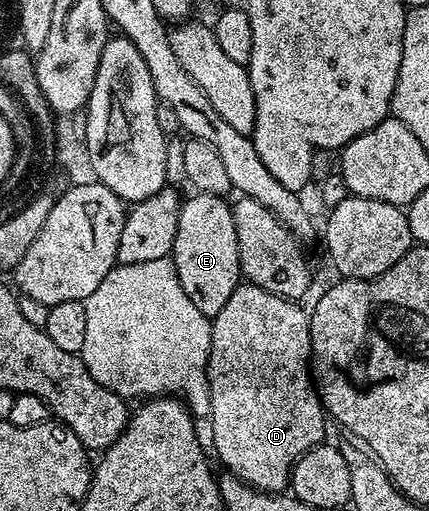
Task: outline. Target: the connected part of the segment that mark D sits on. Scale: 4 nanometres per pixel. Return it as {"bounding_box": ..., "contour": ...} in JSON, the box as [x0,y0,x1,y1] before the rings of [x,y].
{"bounding_box":[207,283,326,493],"contour":[[[242,283],[230,295],[230,303],[218,311],[218,315],[211,318],[212,338],[210,339],[210,355],[208,356],[208,391],[210,393],[210,411],[207,420],[212,421],[212,445],[216,448],[216,457],[224,464],[223,468],[232,473],[238,479],[245,481],[248,486],[261,493],[279,493],[287,490],[292,475],[292,465],[306,451],[310,451],[316,445],[325,440],[324,421],[326,414],[324,406],[320,403],[320,396],[316,393],[314,378],[310,372],[312,359],[312,340],[310,339],[309,314],[303,309],[303,304],[288,301],[284,297],[274,295],[257,285]]]}

